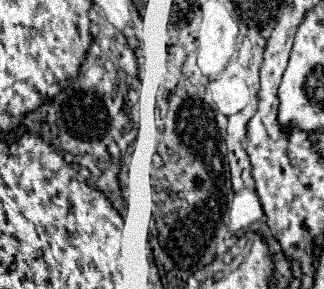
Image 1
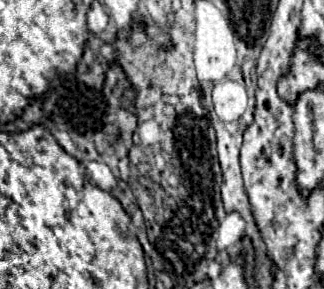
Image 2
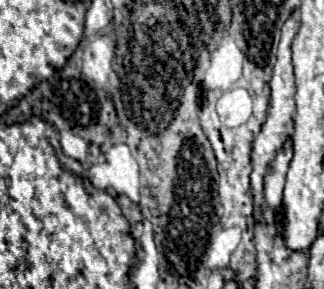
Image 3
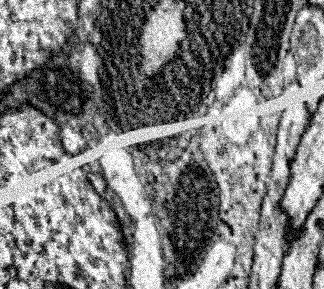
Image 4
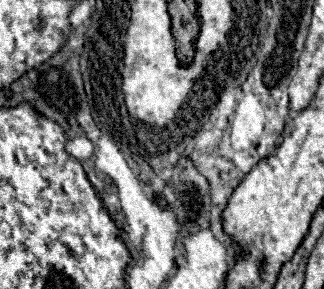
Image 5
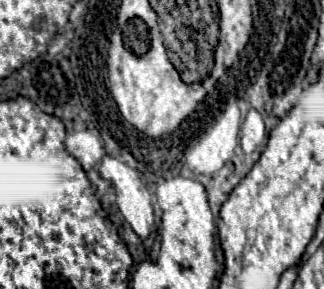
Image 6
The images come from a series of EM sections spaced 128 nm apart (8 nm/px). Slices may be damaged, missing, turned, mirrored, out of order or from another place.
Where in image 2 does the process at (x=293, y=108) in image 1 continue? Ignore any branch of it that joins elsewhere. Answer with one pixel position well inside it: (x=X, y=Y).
(x=306, y=74)

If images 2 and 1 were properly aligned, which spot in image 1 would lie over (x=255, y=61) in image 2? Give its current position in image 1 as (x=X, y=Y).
(x=268, y=62)

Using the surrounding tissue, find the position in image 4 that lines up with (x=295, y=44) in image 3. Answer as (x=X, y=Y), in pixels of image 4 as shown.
(x=292, y=37)

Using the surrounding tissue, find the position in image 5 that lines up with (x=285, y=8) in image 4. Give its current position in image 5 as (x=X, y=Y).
(x=288, y=15)

